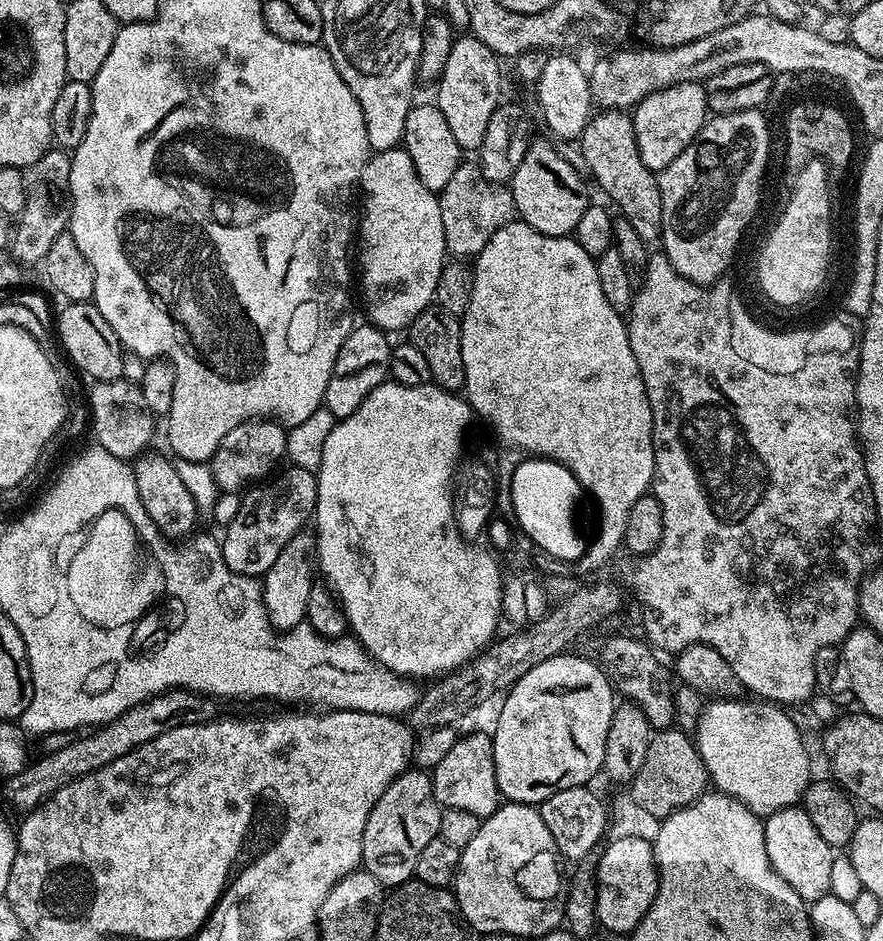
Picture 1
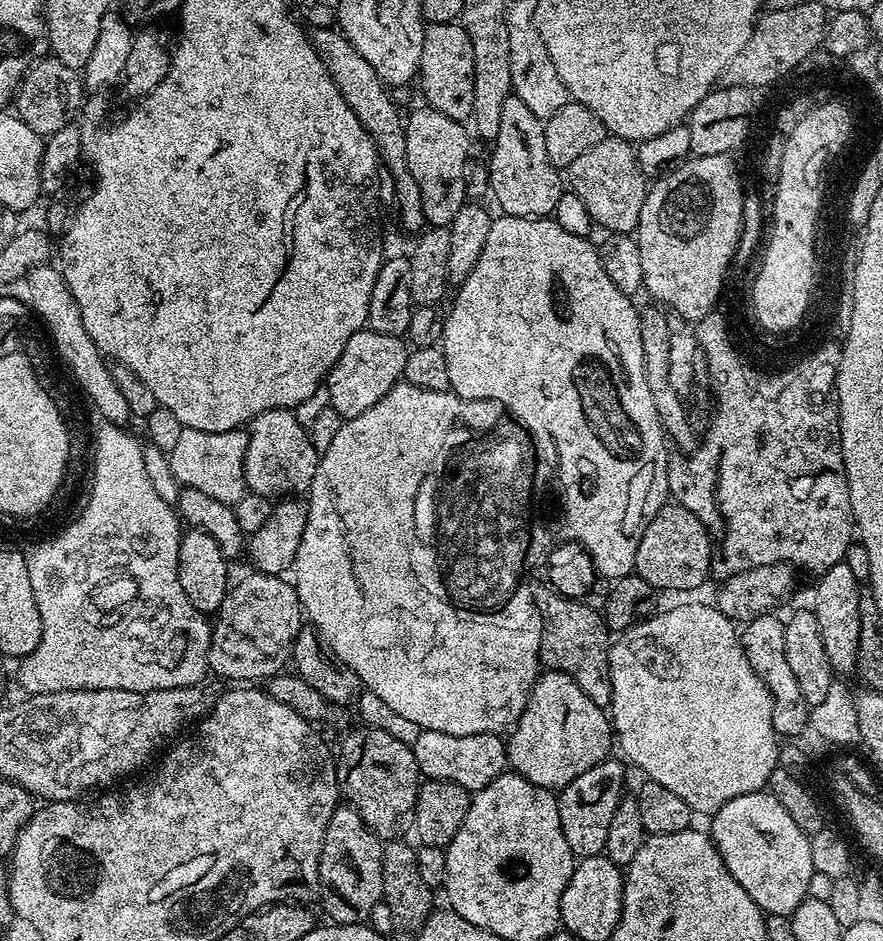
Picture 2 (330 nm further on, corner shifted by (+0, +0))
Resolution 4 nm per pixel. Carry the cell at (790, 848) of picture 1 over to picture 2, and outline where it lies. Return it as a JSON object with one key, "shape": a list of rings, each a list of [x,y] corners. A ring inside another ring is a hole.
{"shape":[[[761,790],[742,794],[730,802],[726,802],[711,817],[712,828],[710,835],[712,841],[716,843],[716,849],[724,859],[726,870],[750,894],[750,898],[760,907],[761,912],[776,916],[791,917],[792,912],[808,896],[810,878],[814,871],[812,866],[812,842],[810,837],[802,830],[798,830],[798,825],[794,823],[794,818],[786,814],[786,809],[782,807],[782,802],[774,798],[771,792]]]}

